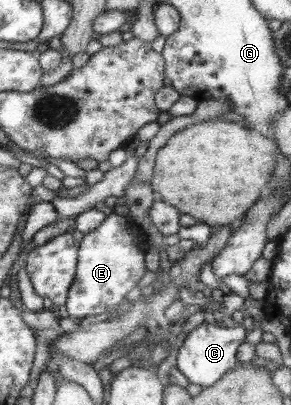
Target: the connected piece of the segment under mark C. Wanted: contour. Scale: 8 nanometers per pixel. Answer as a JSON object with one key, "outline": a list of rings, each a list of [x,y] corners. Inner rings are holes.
{"outline":[[[202,323],[191,330],[185,337],[183,345],[177,352],[177,367],[188,379],[189,383],[199,384],[199,386],[210,387],[218,382],[223,375],[236,368],[239,364],[237,360],[237,348],[245,341],[247,329],[243,325],[213,325]]]}

